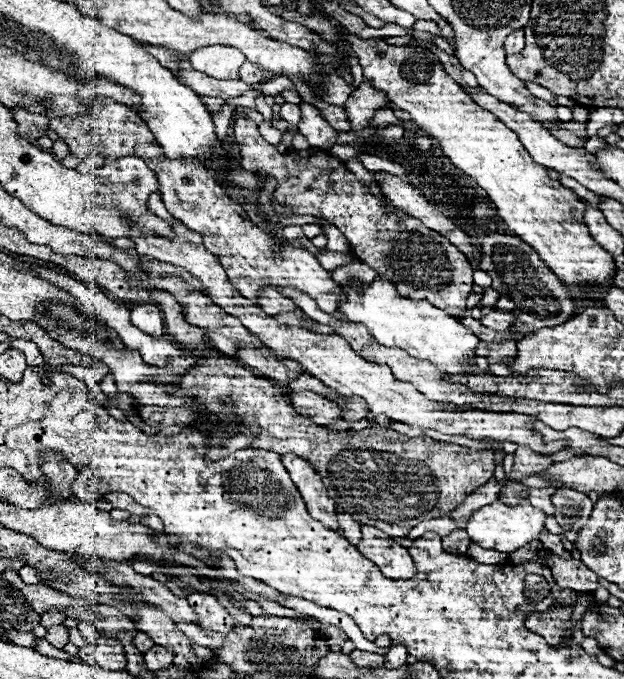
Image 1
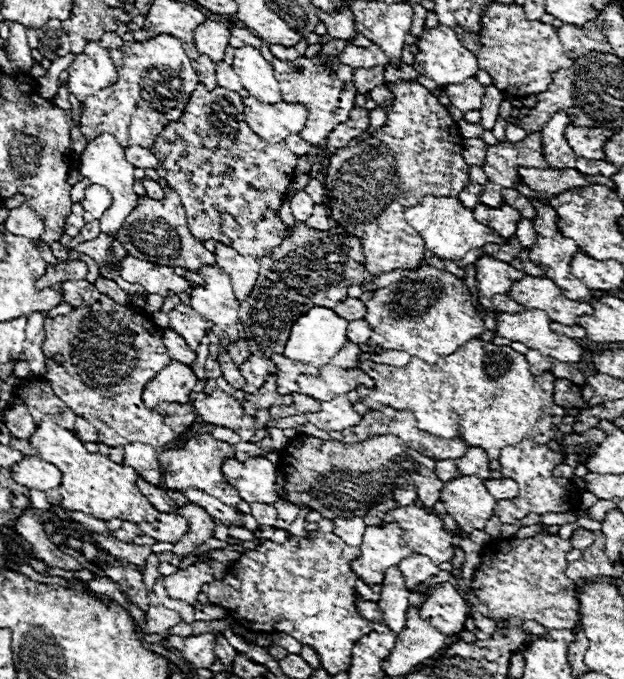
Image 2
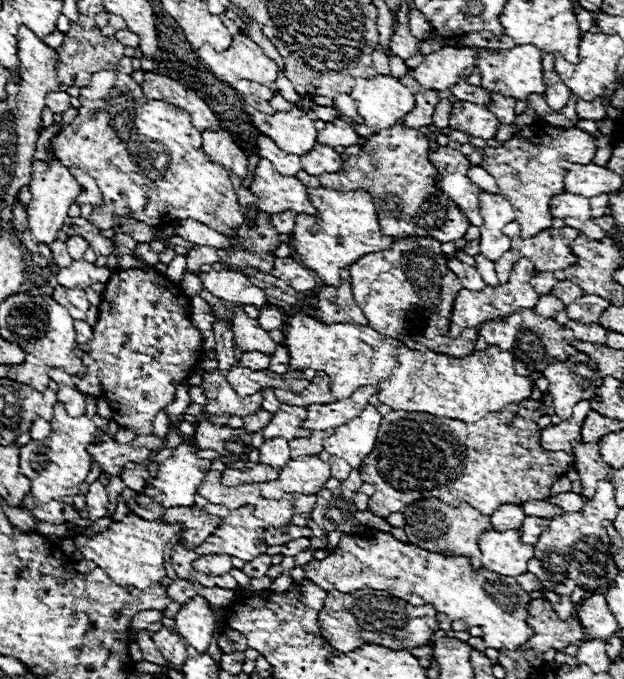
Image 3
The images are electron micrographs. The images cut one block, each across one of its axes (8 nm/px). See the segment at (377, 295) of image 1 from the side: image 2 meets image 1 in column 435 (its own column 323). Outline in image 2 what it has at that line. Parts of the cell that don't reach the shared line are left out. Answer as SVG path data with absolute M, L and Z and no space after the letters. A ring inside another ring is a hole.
M314 306L296 320L296 324L292 326L292 332L290 332L290 340L282 354L290 360L312 364L312 366L320 368L326 362L330 362L330 358L348 342L346 328L348 328L348 320L340 318L334 310L324 308L324 306Z

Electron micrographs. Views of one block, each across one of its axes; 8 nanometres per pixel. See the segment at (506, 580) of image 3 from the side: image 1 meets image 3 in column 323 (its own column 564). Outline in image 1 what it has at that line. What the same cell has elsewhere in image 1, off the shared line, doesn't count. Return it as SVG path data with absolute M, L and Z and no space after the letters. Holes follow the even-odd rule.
M550 556L546 562L548 568L552 568L552 576L562 589L571 589L579 593L594 592L598 584L598 576L584 566L582 560L564 560L558 556Z

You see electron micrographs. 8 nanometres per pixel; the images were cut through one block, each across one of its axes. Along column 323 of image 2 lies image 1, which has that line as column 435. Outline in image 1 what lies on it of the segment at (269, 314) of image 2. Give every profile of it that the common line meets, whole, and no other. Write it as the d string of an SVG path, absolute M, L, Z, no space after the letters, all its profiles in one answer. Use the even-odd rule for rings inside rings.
M236 114L234 118L234 138L242 152L240 164L244 170L272 176L276 180L276 200L286 206L300 206L292 208L294 214L324 218L328 224L340 228L350 242L352 254L374 268L378 276L394 282L402 298L428 300L432 306L444 308L454 316L468 310L466 298L472 292L474 270L466 256L452 246L446 236L432 232L406 212L388 212L384 204L370 194L368 186L364 186L342 160L326 150L308 148L280 154L276 146L260 136L258 126L248 122L244 114Z

